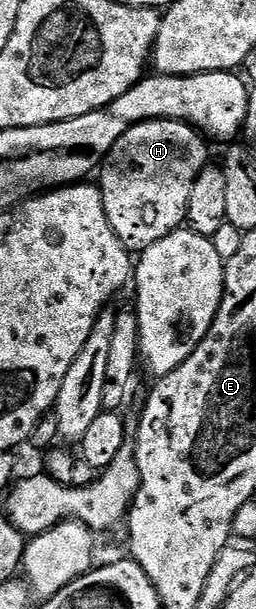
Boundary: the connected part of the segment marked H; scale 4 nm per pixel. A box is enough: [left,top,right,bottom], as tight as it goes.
[97,121,209,250]

